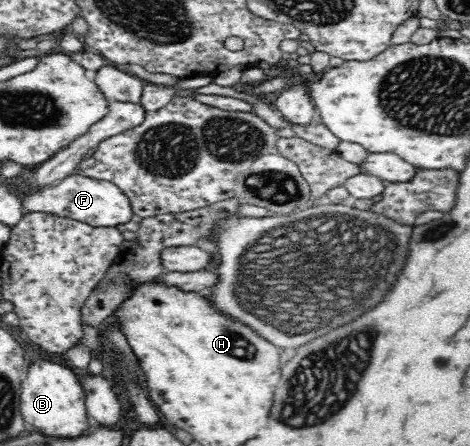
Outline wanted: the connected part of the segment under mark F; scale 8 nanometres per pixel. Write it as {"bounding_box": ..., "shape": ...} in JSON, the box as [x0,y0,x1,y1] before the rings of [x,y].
{"bounding_box":[20,173,132,227],"shape":[[[76,173],[48,186],[28,189],[20,193],[22,213],[50,213],[59,217],[85,222],[93,227],[115,227],[132,220],[132,205],[129,198],[113,182],[98,180]]]}

